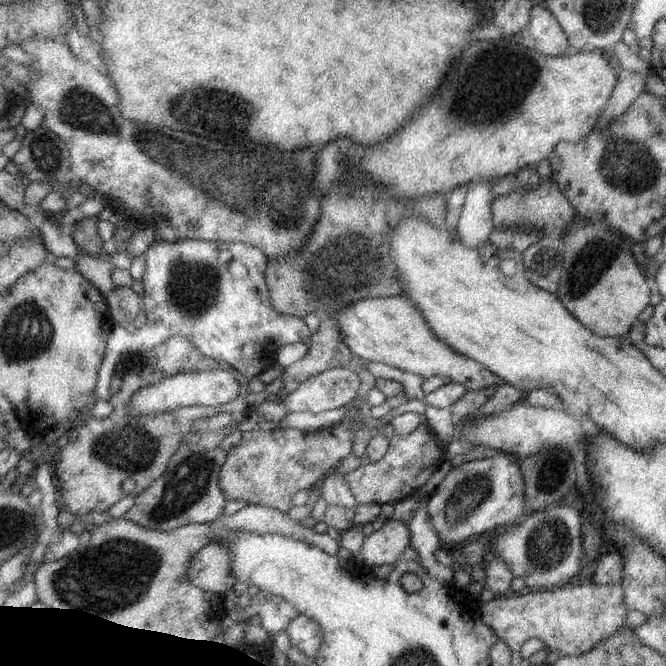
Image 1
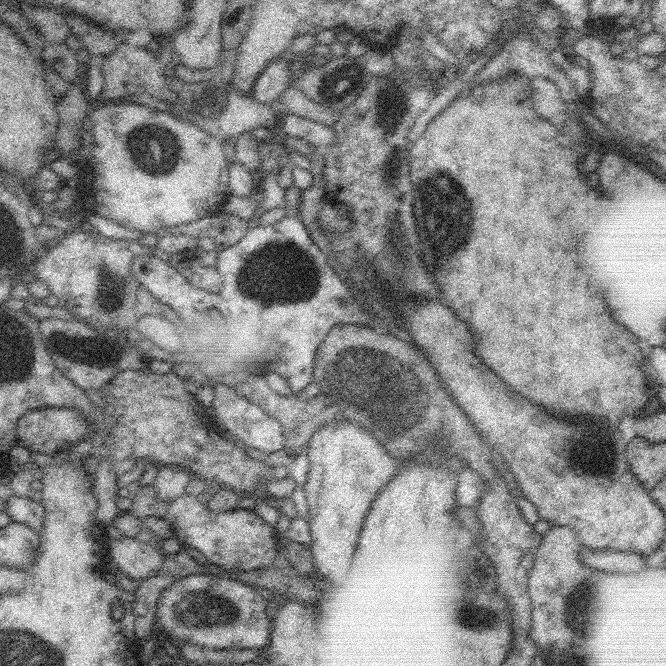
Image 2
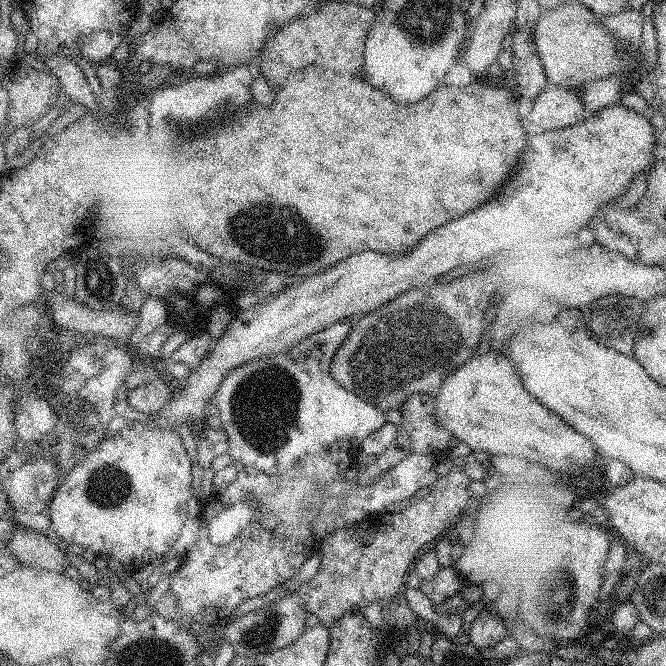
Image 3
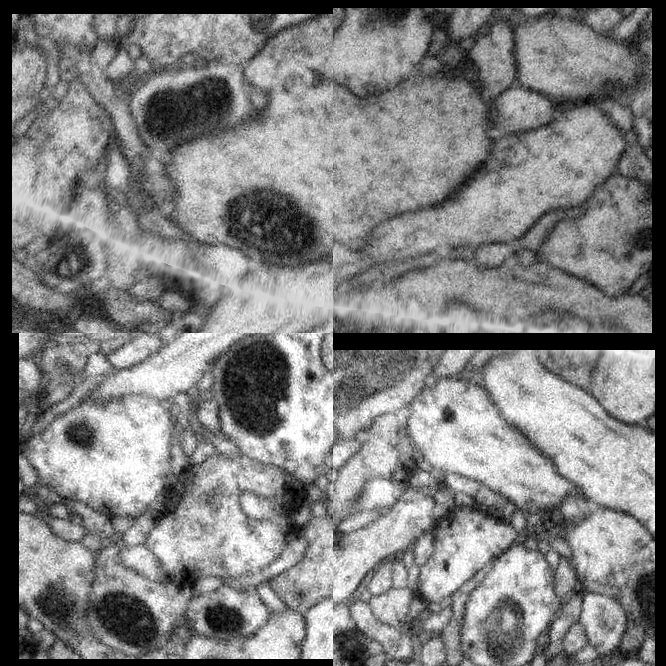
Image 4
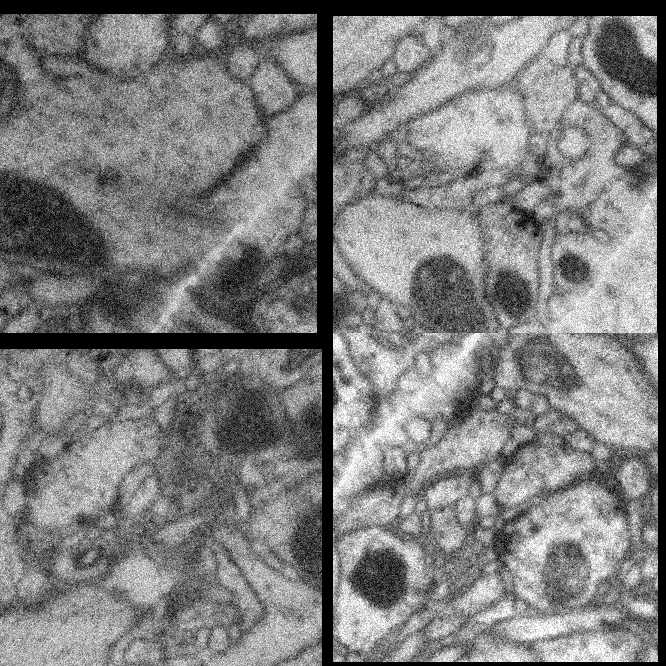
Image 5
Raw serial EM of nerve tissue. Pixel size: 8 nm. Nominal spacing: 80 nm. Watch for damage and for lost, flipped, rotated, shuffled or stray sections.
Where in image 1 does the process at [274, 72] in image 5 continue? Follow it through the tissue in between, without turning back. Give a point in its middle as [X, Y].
[546, 36]

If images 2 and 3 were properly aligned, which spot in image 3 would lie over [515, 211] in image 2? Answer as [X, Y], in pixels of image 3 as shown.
[277, 161]

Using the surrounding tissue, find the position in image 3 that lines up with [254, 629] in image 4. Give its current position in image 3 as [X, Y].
[282, 644]

